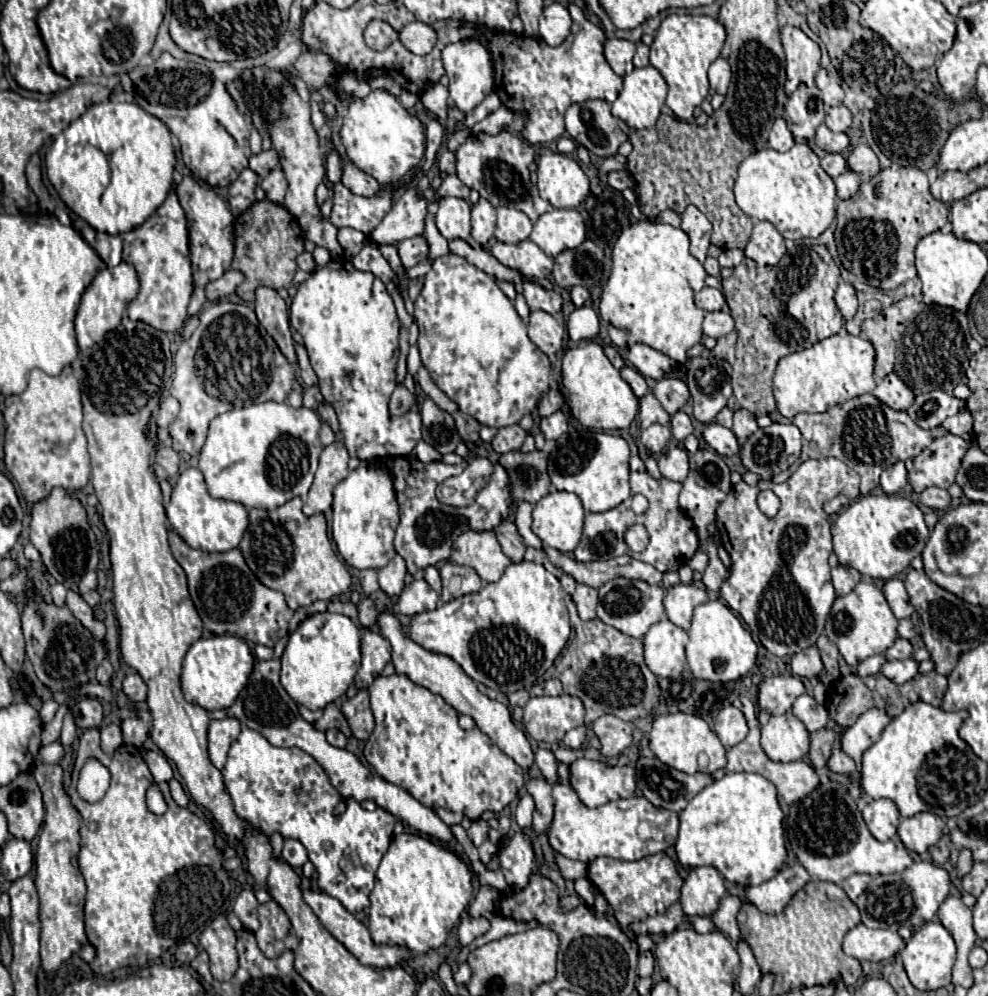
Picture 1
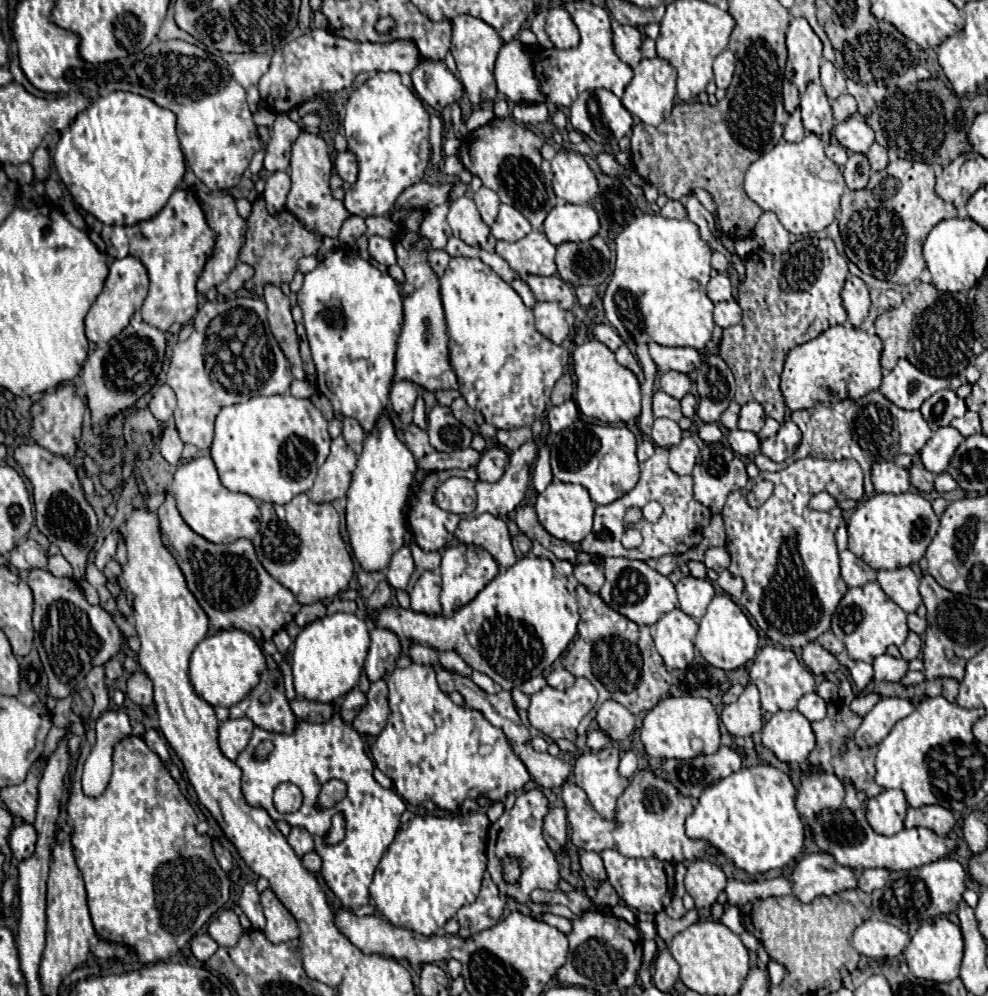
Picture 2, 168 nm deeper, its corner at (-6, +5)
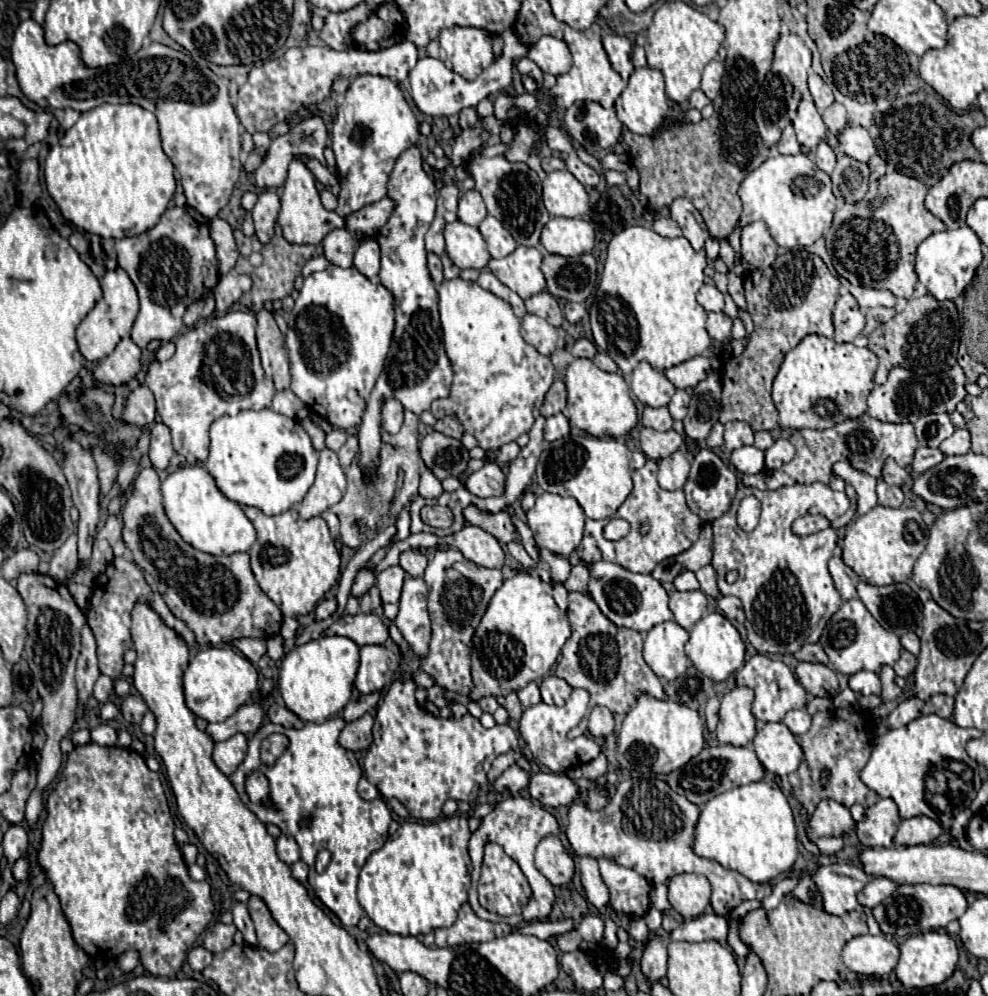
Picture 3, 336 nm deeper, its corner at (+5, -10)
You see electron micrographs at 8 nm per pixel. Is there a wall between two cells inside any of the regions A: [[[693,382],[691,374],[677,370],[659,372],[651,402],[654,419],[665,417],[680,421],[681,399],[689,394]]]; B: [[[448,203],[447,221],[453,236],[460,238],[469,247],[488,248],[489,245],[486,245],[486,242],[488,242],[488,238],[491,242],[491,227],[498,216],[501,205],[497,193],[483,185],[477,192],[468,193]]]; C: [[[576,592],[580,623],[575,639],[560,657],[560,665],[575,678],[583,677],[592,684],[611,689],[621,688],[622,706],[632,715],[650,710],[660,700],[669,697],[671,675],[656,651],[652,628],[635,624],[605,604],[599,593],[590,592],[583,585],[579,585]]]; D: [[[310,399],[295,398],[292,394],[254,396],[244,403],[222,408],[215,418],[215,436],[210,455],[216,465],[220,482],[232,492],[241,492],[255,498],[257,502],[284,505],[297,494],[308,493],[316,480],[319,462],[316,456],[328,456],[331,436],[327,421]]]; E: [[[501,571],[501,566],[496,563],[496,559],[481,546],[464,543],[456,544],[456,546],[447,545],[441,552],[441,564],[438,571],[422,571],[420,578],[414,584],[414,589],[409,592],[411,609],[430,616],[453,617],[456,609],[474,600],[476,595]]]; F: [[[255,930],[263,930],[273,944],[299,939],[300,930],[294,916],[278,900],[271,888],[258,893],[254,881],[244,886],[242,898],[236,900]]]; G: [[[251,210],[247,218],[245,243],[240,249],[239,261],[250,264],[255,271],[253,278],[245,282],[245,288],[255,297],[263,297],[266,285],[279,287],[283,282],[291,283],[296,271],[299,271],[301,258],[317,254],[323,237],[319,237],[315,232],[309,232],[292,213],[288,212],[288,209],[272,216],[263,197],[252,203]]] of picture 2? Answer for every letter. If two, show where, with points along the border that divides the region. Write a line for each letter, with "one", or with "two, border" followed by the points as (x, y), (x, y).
A: two, border (657, 387), (669, 395), (680, 400)
B: two, border (471, 194), (470, 197), (477, 208), (479, 216), (490, 227)
C: one
D: one
E: two, border (438, 571), (440, 577), (438, 600), (442, 614)
F: two, border (261, 894), (260, 902), (265, 919), (263, 929)
G: one

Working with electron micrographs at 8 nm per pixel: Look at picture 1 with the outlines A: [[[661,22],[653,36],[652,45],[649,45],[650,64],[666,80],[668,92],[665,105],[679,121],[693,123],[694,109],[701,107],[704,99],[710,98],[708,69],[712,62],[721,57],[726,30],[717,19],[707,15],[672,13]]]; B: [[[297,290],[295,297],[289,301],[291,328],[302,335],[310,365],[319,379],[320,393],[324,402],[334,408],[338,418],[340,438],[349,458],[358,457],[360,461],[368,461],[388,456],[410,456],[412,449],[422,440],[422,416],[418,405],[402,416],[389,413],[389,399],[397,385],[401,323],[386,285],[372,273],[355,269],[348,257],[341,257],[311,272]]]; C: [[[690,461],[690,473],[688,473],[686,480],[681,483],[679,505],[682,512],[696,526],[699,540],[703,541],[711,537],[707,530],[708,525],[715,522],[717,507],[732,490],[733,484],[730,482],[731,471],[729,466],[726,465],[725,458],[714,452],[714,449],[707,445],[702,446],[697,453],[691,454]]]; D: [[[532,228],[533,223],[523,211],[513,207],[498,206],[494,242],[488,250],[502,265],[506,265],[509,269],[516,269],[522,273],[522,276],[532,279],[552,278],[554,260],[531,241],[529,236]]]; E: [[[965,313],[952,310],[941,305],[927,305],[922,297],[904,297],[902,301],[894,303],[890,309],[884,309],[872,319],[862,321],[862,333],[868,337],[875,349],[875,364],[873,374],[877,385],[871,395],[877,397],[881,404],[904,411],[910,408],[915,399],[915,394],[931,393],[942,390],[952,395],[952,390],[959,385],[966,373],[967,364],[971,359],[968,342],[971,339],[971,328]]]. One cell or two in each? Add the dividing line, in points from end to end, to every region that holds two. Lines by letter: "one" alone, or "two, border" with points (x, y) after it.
A: one
B: one
C: one
D: two, border (528, 238), (515, 243), (494, 240)
E: two, border (876, 380), (890, 372), (894, 372), (915, 393)

